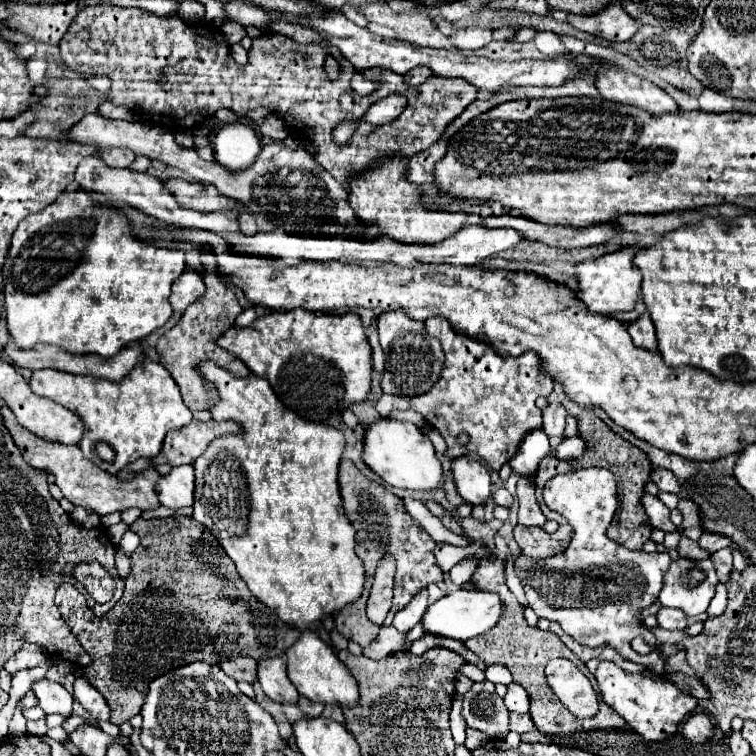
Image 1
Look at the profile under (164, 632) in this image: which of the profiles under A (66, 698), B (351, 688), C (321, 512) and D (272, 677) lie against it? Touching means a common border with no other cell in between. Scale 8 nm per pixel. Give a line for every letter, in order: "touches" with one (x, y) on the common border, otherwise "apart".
A: apart
B: touches (292, 645)
C: touches (241, 578)
D: touches (270, 657)

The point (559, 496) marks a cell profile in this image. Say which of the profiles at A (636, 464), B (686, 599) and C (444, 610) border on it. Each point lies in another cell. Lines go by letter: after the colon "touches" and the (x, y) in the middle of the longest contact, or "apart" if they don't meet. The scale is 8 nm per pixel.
A: touches (616, 507)
B: touches (662, 580)
C: apart

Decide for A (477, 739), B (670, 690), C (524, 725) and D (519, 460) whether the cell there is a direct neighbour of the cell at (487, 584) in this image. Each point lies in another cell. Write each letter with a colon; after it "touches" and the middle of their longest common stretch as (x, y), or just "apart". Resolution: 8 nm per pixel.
A: apart
B: touches (609, 704)
C: touches (532, 719)
D: apart

